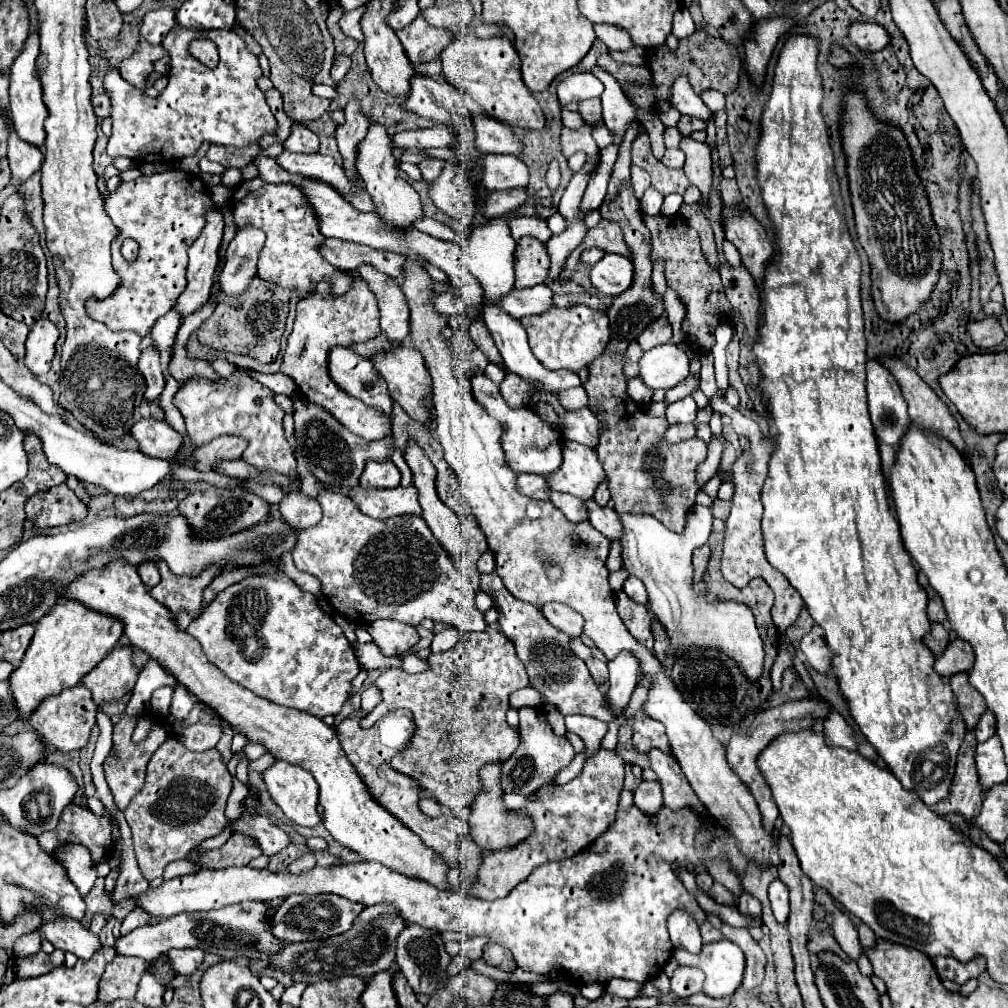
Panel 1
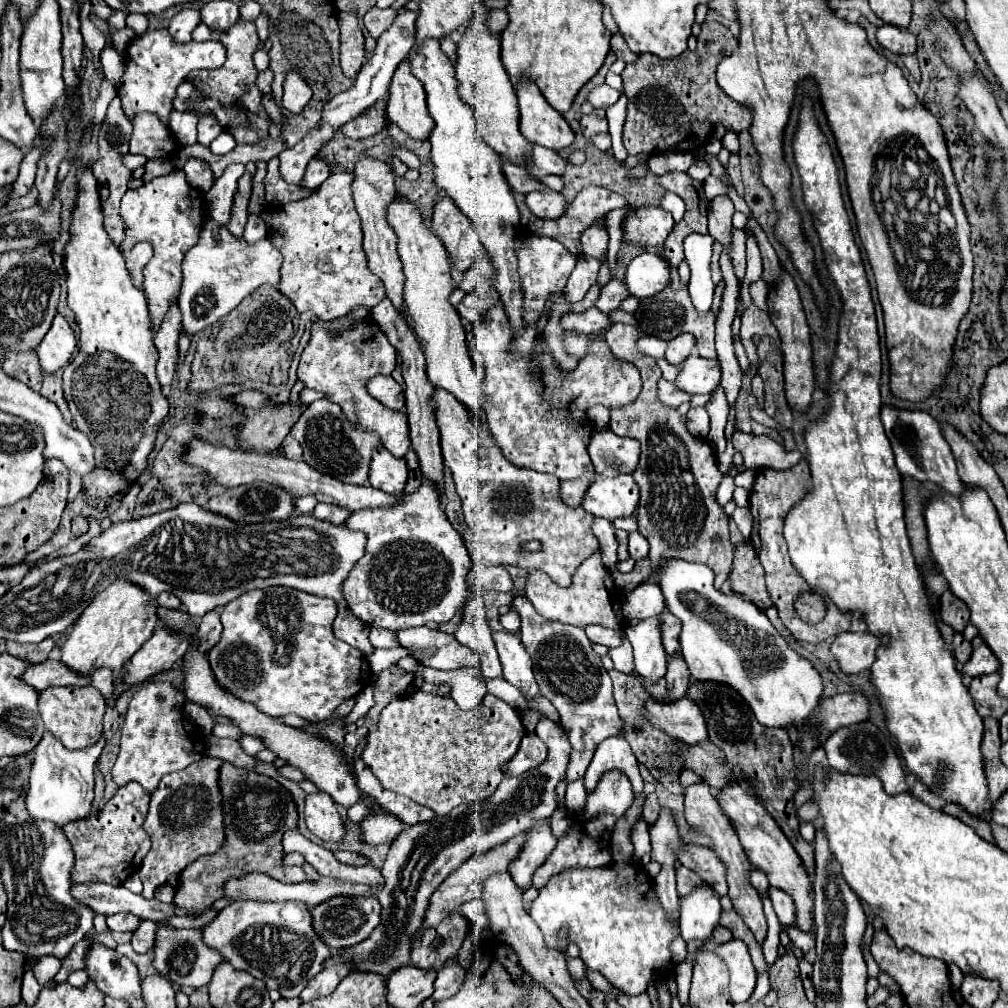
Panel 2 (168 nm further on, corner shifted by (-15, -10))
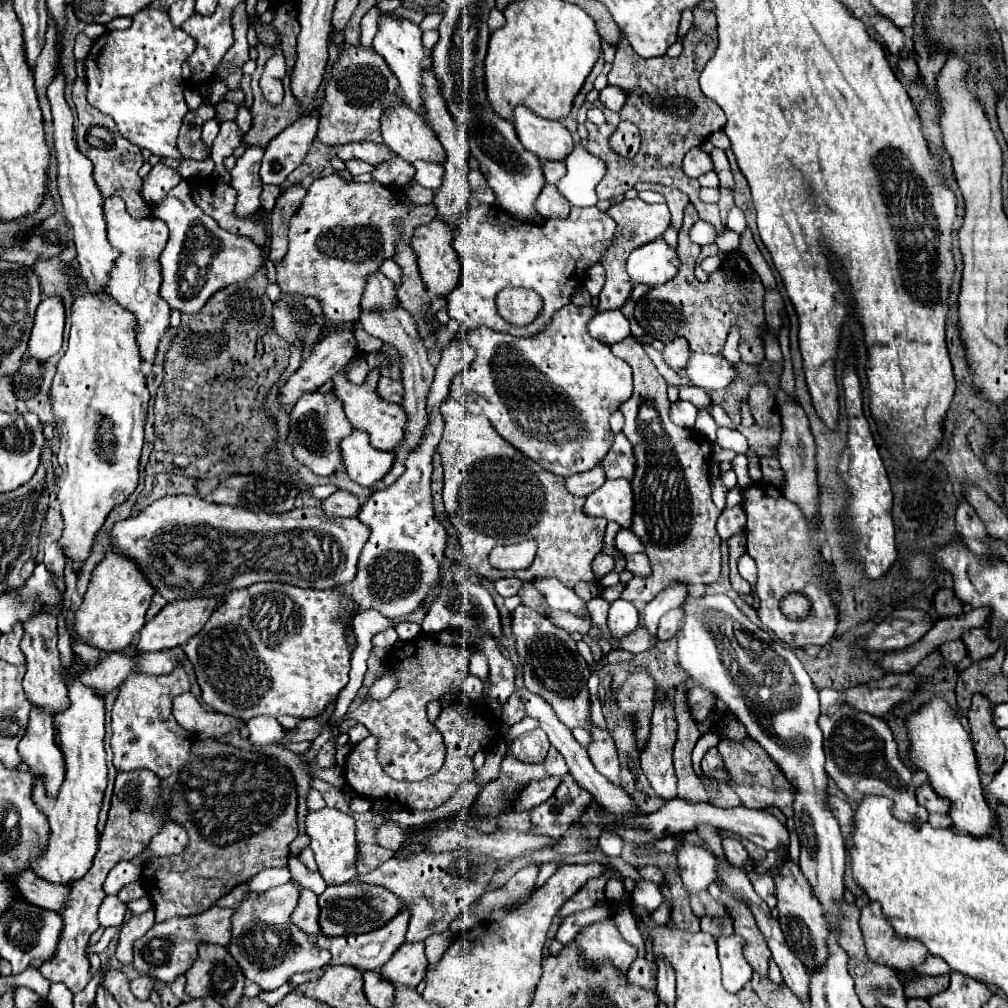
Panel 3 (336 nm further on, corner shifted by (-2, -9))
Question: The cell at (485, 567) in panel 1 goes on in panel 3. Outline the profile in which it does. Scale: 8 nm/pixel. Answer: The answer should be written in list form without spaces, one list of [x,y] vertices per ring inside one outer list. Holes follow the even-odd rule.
[[[506,578],[506,580],[498,580],[498,582],[494,582],[494,584],[496,584],[496,592],[498,592],[500,596],[508,598],[508,596],[518,594],[518,590],[520,590],[522,584],[524,584],[524,580],[520,580],[520,578]]]

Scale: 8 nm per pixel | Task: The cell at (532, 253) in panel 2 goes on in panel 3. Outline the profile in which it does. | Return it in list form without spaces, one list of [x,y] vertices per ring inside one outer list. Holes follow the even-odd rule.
[[[494,204],[470,206],[466,220],[458,224],[454,237],[454,249],[462,264],[462,274],[458,286],[446,296],[448,314],[466,330],[488,326],[512,336],[534,336],[546,328],[554,312],[570,304],[574,290],[586,280],[586,270],[602,260],[604,252],[616,240],[614,236],[616,222],[608,212],[600,212],[596,206],[572,208],[568,220],[546,220],[544,224],[516,220]],[[582,262],[584,268],[580,268]],[[508,286],[530,288],[544,300],[542,312],[526,328],[514,328],[496,312],[494,298]]]

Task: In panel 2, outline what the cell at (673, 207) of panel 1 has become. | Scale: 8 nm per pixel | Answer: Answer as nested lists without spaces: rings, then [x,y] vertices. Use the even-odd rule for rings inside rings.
[[[667,193],[665,199],[661,201],[661,207],[667,209],[667,211],[671,211],[675,221],[679,221],[683,217],[683,213],[685,213],[685,203],[675,193]]]

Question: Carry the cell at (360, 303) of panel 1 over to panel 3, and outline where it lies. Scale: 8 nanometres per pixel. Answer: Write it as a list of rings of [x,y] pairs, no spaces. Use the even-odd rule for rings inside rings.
[[[338,372],[334,376],[334,392],[344,402],[344,412],[346,412],[346,418],[350,420],[350,424],[358,430],[368,432],[374,448],[394,450],[398,440],[402,440],[402,432],[406,426],[406,414],[402,412],[400,404],[390,404],[376,394],[378,378],[380,378],[378,372],[374,372],[374,376],[370,376],[370,380],[362,388],[354,388],[354,384],[346,384],[346,380],[342,380],[342,372]]]

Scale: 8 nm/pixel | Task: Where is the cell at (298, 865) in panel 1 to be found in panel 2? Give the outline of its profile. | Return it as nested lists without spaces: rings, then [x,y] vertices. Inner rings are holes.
[[[223,763],[221,769],[221,791],[225,799],[225,845],[213,855],[195,859],[181,873],[181,883],[175,889],[175,903],[181,909],[201,913],[215,899],[221,899],[219,885],[227,877],[239,877],[239,873],[267,873],[269,877],[283,883],[301,883],[307,879],[301,867],[283,867],[281,837],[287,829],[297,827],[297,809],[291,795],[273,779],[263,777],[255,771],[237,769],[231,763]]]

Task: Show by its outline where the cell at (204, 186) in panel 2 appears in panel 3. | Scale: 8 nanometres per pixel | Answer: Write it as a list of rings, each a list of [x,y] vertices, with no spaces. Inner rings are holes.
[[[144,8],[142,12],[132,16],[132,26],[126,30],[112,30],[98,36],[86,56],[86,100],[104,114],[110,114],[120,130],[120,134],[136,144],[138,148],[146,148],[156,156],[182,158],[176,150],[176,136],[182,126],[184,114],[188,112],[184,100],[184,82],[182,82],[182,62],[194,52],[194,40],[170,22],[168,12],[160,12],[154,8]]]

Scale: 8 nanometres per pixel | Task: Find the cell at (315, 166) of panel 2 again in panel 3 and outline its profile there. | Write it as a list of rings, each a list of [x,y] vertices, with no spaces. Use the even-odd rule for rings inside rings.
[[[300,186],[288,188],[278,200],[272,210],[272,244],[270,244],[270,260],[272,264],[282,262],[288,250],[288,224],[290,218],[296,214],[304,200],[306,190]]]

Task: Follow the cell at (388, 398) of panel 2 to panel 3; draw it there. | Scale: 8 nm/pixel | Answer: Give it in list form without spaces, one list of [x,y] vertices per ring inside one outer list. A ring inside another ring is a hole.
[[[380,376],[380,380],[378,380],[378,394],[380,394],[384,400],[388,400],[388,402],[400,404],[400,402],[402,402],[402,394],[404,394],[402,380],[392,380],[392,378]]]

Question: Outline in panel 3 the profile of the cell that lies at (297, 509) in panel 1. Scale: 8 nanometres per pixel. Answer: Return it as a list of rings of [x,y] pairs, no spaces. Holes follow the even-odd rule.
[[[344,490],[334,492],[326,500],[322,500],[322,510],[328,516],[358,516],[360,512],[360,500]]]

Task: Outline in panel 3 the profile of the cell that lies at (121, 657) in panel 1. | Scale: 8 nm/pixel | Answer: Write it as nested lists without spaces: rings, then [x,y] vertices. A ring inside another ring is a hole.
[[[222,596],[214,598],[190,598],[190,600],[174,600],[162,608],[150,622],[144,624],[140,630],[140,640],[138,640],[138,650],[140,652],[160,652],[160,650],[170,650],[174,646],[184,646],[202,626],[208,622],[216,606],[222,602]]]

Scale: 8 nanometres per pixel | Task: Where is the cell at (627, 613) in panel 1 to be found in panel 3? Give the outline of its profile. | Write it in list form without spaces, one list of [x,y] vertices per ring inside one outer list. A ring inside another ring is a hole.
[[[682,608],[670,610],[666,616],[662,616],[660,626],[658,626],[658,640],[664,642],[664,640],[672,638],[672,636],[680,630],[682,620],[684,620],[684,612],[682,612]]]

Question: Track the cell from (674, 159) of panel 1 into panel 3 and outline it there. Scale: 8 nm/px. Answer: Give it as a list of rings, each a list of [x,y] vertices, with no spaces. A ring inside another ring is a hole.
[[[694,148],[684,156],[684,172],[686,172],[686,176],[698,178],[698,176],[702,176],[702,174],[706,174],[710,170],[714,170],[714,164],[712,164],[710,154],[706,154],[704,150]]]

